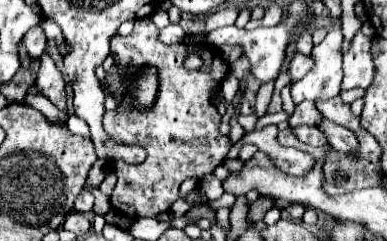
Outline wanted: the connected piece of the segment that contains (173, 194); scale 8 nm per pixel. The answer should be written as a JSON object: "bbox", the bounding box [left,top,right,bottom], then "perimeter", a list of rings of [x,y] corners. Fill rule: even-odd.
{"bbox":[103,16,231,218],"perimeter":[[[149,16],[135,22],[135,28],[129,36],[113,36],[111,52],[115,54],[115,64],[121,68],[131,64],[151,64],[159,72],[159,94],[153,108],[137,110],[131,106],[131,98],[127,96],[121,98],[115,112],[105,112],[103,118],[103,126],[111,136],[125,144],[141,144],[149,152],[147,160],[139,166],[127,166],[123,162],[113,166],[113,172],[117,174],[117,186],[111,194],[113,208],[129,218],[157,218],[177,200],[183,180],[199,180],[207,174],[213,174],[217,164],[231,150],[229,136],[219,132],[221,116],[211,102],[211,96],[221,86],[229,66],[219,54],[215,54],[215,48],[189,48],[185,42],[171,46],[163,44],[159,40],[159,28]],[[189,52],[197,52],[203,58],[203,66],[195,72],[189,72],[183,66],[183,60]]]}

